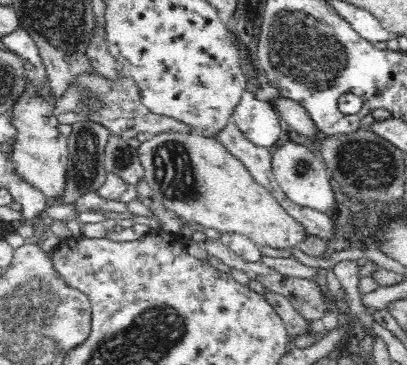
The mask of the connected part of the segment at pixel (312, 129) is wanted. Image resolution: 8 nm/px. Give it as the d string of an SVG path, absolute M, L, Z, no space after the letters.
M279 95L268 100L271 106L274 106L282 120L286 121L292 129L295 129L300 135L318 141L318 126L310 117L310 113L299 101L292 101L290 98Z

